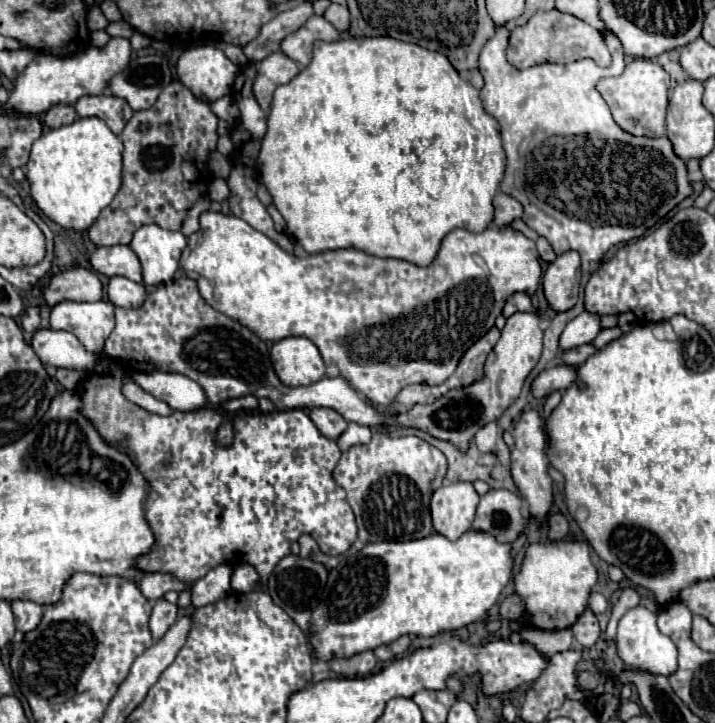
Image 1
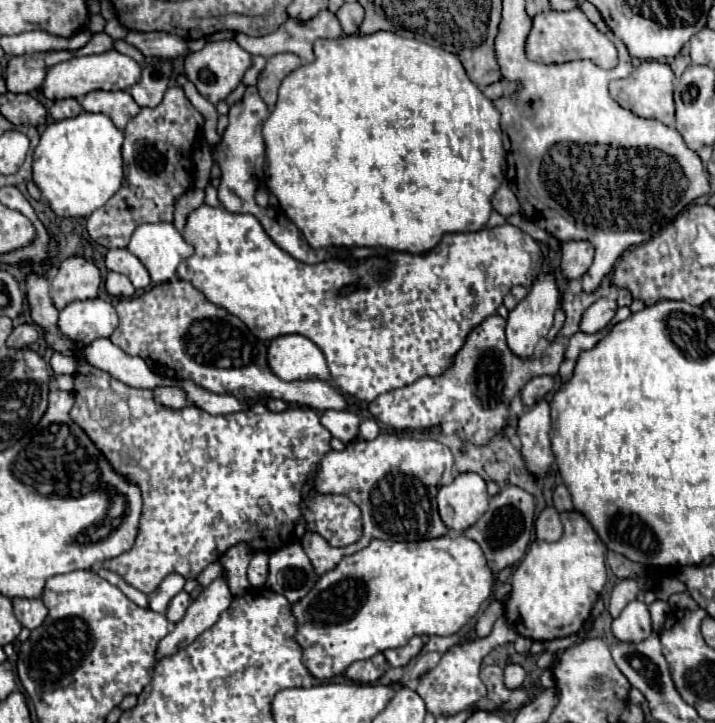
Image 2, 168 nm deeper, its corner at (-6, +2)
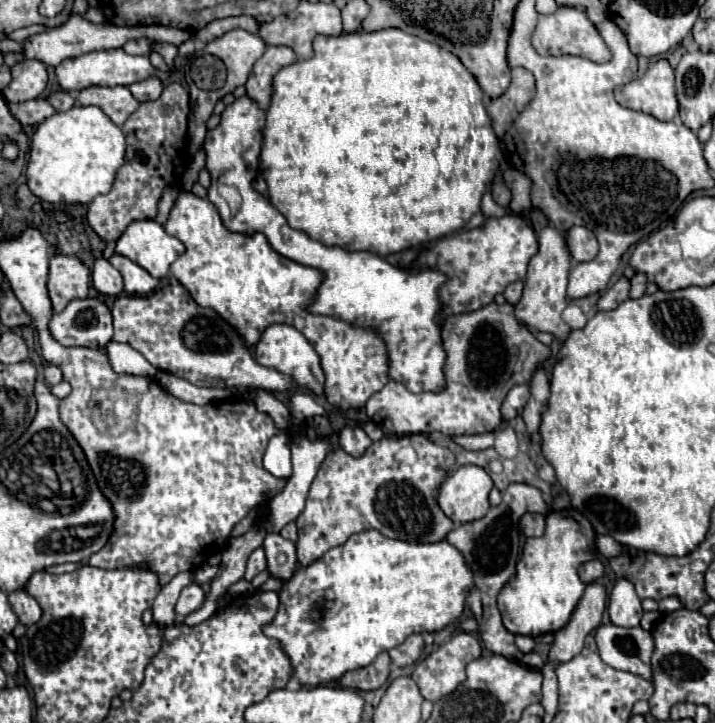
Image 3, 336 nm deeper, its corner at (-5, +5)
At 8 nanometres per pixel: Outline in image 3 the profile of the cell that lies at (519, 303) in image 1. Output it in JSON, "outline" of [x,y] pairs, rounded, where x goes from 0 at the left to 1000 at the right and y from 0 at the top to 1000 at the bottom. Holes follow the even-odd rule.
{"outline":[[[720,389],[720,391],[715,391],[709,400],[706,400],[706,414],[715,419],[715,422],[720,422],[726,414],[729,414],[729,405],[731,405],[731,391],[729,389]]]}

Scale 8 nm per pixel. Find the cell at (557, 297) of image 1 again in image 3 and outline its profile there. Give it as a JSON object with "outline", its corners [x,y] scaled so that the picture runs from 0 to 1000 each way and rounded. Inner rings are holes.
{"outline":[[[799,314],[793,320],[790,333],[793,333],[793,344],[796,344],[804,364],[827,361],[838,347],[835,331],[821,314]]]}

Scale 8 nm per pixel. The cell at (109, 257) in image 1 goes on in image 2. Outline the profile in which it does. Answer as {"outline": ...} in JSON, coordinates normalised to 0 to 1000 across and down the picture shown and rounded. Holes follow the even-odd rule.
{"outline":[[[176,343],[151,346],[148,371],[157,373],[157,376],[168,376],[168,379],[179,382],[190,401],[201,401],[201,398],[207,398],[213,393],[210,390],[210,379],[201,371],[201,365],[187,351],[182,351]]]}

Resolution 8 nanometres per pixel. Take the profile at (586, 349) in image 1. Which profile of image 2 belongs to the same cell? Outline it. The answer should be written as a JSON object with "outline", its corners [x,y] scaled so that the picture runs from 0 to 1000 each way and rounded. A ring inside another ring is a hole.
{"outline":[[[688,434],[655,462],[646,484],[635,490],[632,503],[615,520],[590,520],[573,534],[531,545],[517,559],[517,573],[551,595],[599,595],[618,584],[641,584],[643,592],[638,600],[646,609],[663,617],[683,614],[708,589],[713,573],[710,559],[733,528],[747,520],[775,520],[792,481],[783,473],[772,473],[755,495],[724,495],[708,479],[705,451],[708,443],[699,434]]]}

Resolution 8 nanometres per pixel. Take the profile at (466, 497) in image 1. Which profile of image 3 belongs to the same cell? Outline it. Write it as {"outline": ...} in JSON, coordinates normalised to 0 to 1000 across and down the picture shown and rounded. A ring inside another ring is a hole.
{"outline":[[[648,643],[648,646],[642,646],[642,649],[617,671],[617,679],[614,679],[614,701],[620,704],[620,710],[622,710],[636,726],[667,721],[667,718],[673,718],[673,715],[684,707],[684,693],[681,693],[681,687],[684,687],[687,674],[690,674],[690,665],[687,665],[687,660],[678,654],[676,646]]]}

